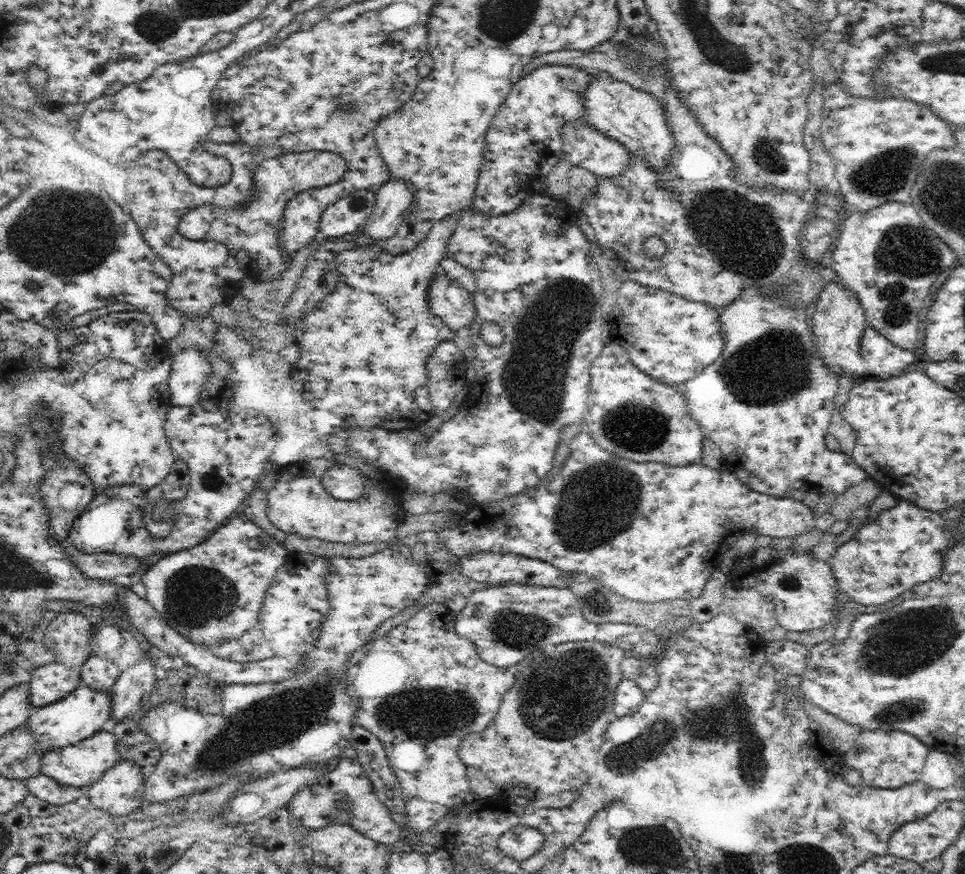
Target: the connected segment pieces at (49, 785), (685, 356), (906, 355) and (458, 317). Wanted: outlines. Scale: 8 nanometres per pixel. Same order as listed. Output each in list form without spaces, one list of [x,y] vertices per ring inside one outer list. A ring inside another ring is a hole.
[[[42,772],[32,778],[27,778],[25,783],[30,792],[30,797],[38,796],[38,798],[54,805],[66,804],[72,800],[84,801],[86,797],[85,789],[68,786]]]
[[[632,280],[617,282],[611,286],[607,306],[608,339],[623,344],[630,361],[655,381],[678,385],[698,376],[707,366],[720,358],[724,337],[720,329],[719,310],[708,303],[692,302],[673,292],[643,285]]]
[[[866,323],[860,338],[860,356],[876,378],[886,379],[902,374],[907,369],[919,365],[912,350],[904,350],[892,344],[878,330]],[[916,362],[916,364],[914,364]]]
[[[442,272],[435,276],[428,289],[428,304],[449,332],[461,335],[476,327],[473,293]]]

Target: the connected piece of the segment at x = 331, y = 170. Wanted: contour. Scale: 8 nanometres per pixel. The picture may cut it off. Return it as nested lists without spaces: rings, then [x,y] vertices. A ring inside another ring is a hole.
[[[328,151],[281,152],[274,158],[260,162],[254,168],[253,187],[250,198],[238,208],[220,208],[204,205],[188,210],[180,219],[177,229],[192,240],[216,240],[228,245],[236,262],[244,268],[246,276],[259,282],[272,282],[281,277],[292,257],[284,251],[279,241],[283,229],[285,206],[297,193],[308,188],[324,187],[339,182],[346,170],[346,159]],[[314,164],[314,166],[306,166]]]

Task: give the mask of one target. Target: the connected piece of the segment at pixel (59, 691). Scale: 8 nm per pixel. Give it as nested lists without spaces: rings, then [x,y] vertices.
[[[49,663],[32,673],[29,699],[34,709],[43,707],[66,698],[80,684],[80,671],[59,663]]]

